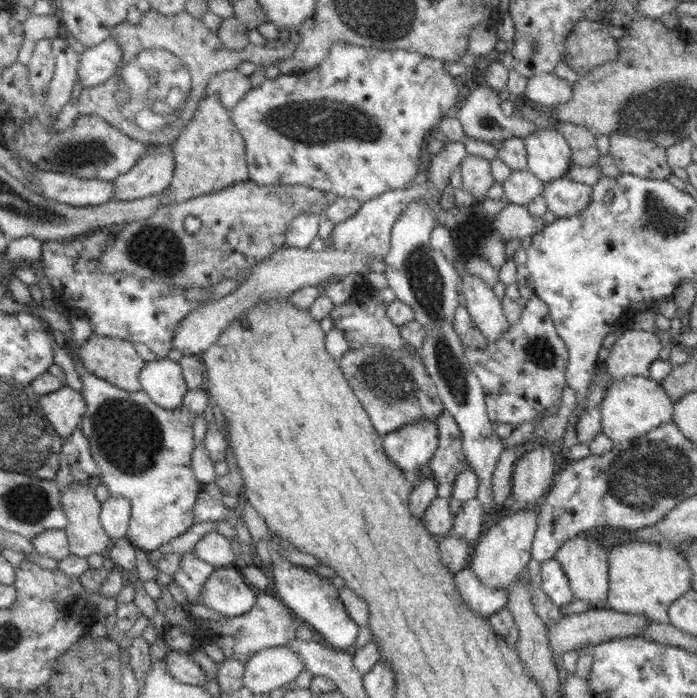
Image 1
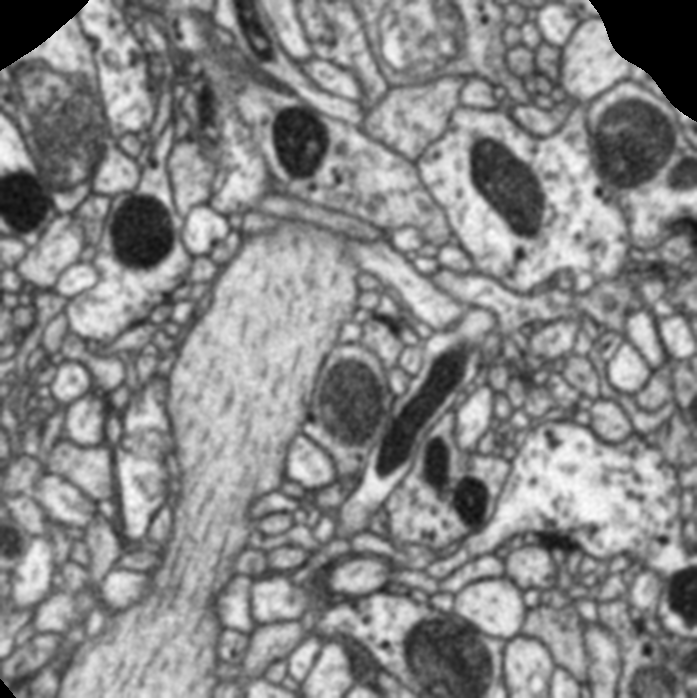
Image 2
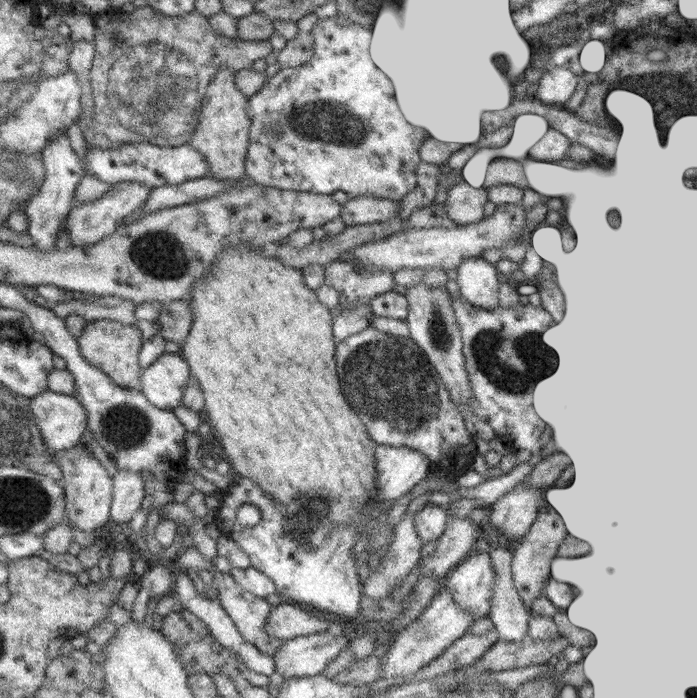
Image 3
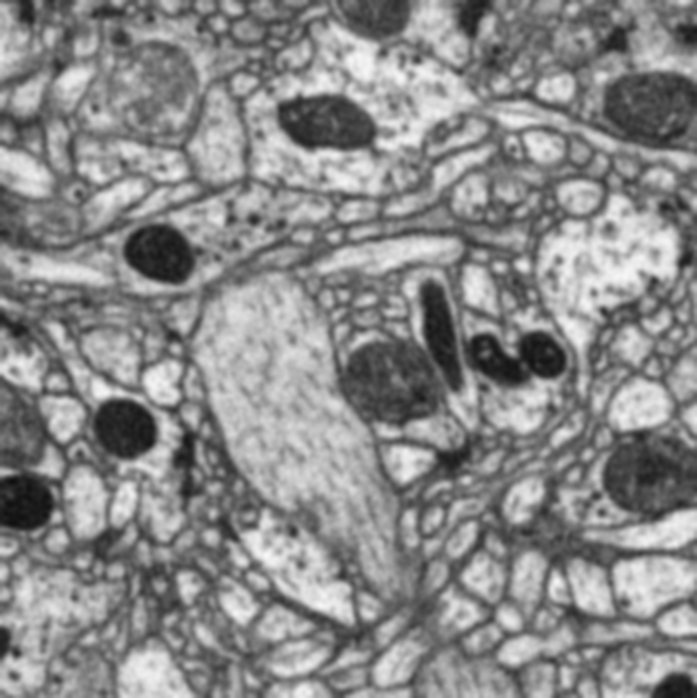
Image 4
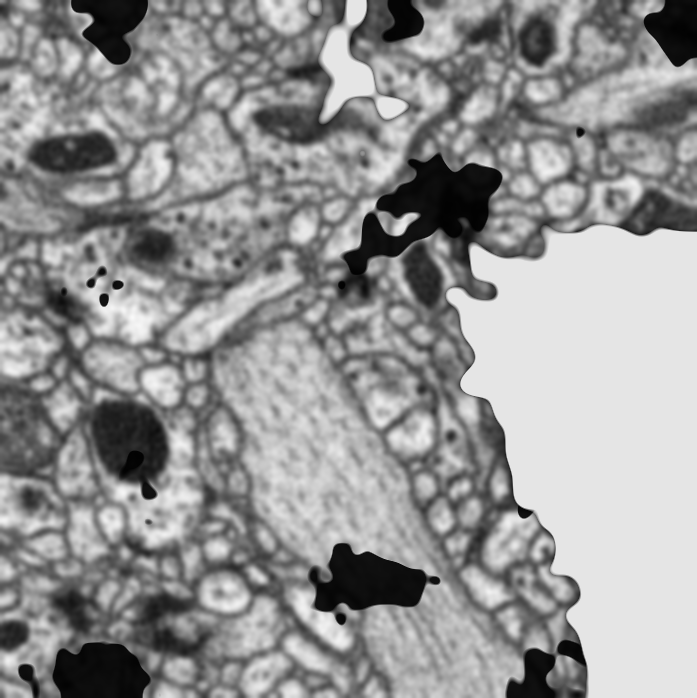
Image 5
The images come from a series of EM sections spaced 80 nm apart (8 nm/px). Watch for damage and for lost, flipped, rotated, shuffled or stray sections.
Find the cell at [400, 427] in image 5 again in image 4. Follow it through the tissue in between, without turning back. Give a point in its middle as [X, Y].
[404, 464]

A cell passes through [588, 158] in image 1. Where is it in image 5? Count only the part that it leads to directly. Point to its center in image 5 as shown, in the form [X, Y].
[584, 145]

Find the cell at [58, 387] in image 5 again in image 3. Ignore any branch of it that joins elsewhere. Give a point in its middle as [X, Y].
[60, 419]

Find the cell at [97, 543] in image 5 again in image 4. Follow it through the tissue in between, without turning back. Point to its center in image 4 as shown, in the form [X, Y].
[84, 497]

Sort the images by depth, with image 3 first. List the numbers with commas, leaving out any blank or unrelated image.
3, 4, 2, 1, 5

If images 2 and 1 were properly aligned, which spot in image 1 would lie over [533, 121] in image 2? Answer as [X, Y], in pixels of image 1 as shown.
[294, 61]

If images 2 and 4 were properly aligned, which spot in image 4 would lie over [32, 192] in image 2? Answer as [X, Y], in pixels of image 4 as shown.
[24, 489]

